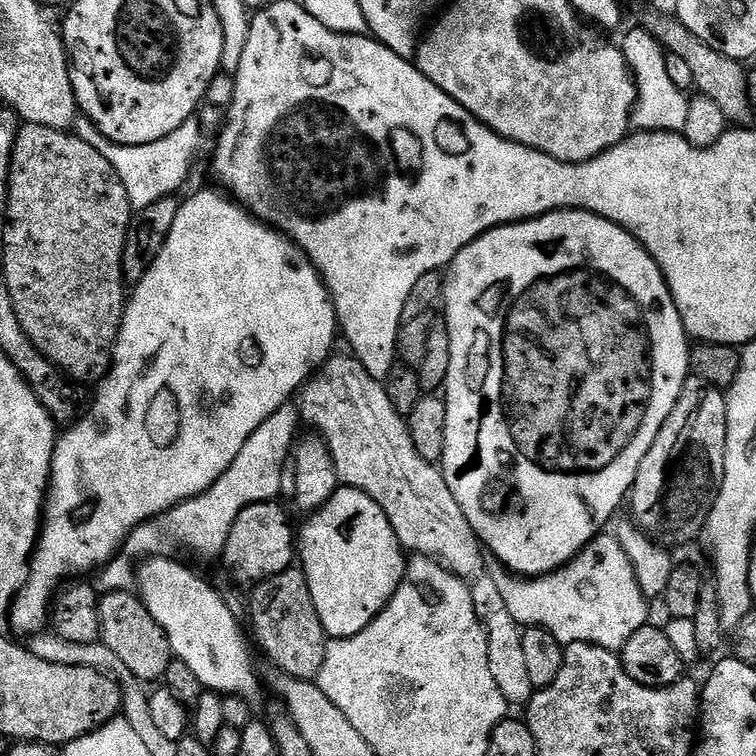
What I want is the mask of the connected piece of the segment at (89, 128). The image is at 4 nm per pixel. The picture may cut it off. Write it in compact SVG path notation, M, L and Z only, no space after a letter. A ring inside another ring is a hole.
M86 118L77 119L74 129L76 135L82 138L82 142L90 142L110 166L122 178L122 186L126 186L126 194L130 198L133 209L139 210L146 206L154 206L167 196L176 196L179 188L188 180L188 175L192 172L192 163L196 160L196 155L200 152L200 124L199 119L188 120L178 130L171 132L166 138L158 142L150 142L142 146L122 146L112 144L110 138L106 138Z

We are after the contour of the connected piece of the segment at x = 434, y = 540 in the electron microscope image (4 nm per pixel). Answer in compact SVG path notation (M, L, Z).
M333 355L320 365L312 379L304 385L298 396L298 407L301 421L305 425L308 423L312 427L309 429L328 443L341 485L370 494L370 498L374 498L374 502L378 502L378 506L386 510L386 518L390 518L390 526L394 526L398 542L409 553L436 560L447 572L452 572L468 585L476 616L488 635L492 686L502 690L502 698L509 705L527 705L534 689L522 651L522 625L514 618L514 614L510 614L510 606L506 606L506 598L502 598L502 590L498 590L496 585L496 576L484 569L485 549L474 534L470 522L466 522L462 506L454 502L454 494L450 494L450 486L446 486L443 471L437 465L426 462L426 458L422 458L418 450L414 450L407 419L398 410L394 410L384 384L366 374L355 355L350 358Z

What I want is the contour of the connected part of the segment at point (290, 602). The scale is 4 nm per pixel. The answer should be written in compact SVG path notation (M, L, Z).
M293 566L269 580L263 580L251 589L252 592L252 626L265 654L284 671L285 677L293 680L315 681L322 670L322 662L326 662L326 650L330 637L324 633L322 618L318 618L318 610L314 610L314 598L310 598L310 586L306 582L303 571Z

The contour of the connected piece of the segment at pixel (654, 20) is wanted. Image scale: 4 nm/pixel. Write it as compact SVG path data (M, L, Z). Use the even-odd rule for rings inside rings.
M651 10L645 12L642 26L659 42L669 57L677 56L684 63L685 70L692 75L692 80L696 83L695 91L710 98L722 110L722 114L726 114L729 125L751 125L754 108L748 103L748 72L745 65L739 60L726 58L726 54L718 54L718 50L706 46L706 42L690 34L690 30L686 30L684 23L675 15L663 16L662 13Z

